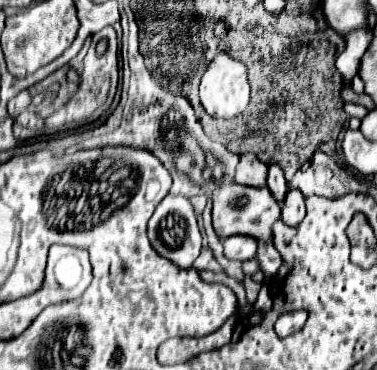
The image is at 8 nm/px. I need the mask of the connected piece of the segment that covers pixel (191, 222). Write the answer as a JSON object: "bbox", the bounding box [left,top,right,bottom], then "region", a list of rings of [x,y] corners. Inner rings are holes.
{"bbox":[148,195,202,269],"region":[[[176,195],[164,197],[164,201],[156,207],[154,215],[148,221],[148,239],[150,239],[150,245],[154,247],[154,251],[158,255],[162,255],[164,259],[172,261],[174,265],[178,265],[182,269],[192,267],[194,259],[200,255],[202,235],[198,231],[196,213],[194,213],[194,207],[190,205],[190,201],[184,197],[176,197]]]}

